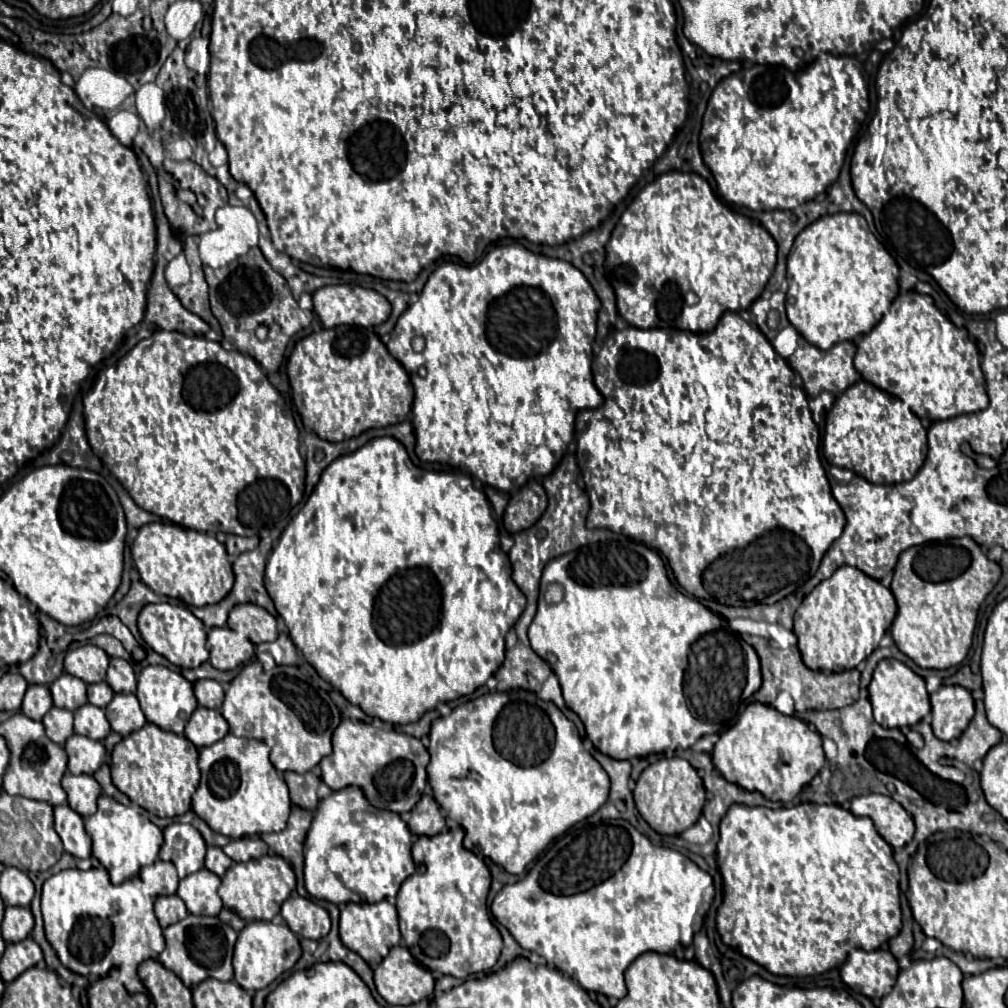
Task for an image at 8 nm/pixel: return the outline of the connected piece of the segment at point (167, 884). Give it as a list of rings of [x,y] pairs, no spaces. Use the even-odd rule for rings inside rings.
[[[154,861],[148,867],[140,869],[140,879],[150,887],[150,895],[158,897],[158,895],[174,895],[176,887],[178,887],[178,875],[176,875],[176,867],[172,863],[164,863],[164,861]]]

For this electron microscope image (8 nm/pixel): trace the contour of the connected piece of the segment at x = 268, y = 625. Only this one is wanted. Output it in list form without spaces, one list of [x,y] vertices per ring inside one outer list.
[[[252,603],[236,605],[228,615],[228,627],[244,633],[254,645],[276,641],[278,637],[276,617],[272,617],[268,611]]]

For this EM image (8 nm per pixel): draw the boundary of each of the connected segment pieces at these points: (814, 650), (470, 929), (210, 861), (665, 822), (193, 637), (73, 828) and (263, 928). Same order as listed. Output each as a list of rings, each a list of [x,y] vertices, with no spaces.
[[[840,567],[830,579],[808,593],[794,615],[798,649],[808,669],[846,671],[862,663],[890,629],[896,615],[896,599],[880,581],[856,567]]]
[[[462,827],[448,829],[434,837],[418,837],[412,845],[418,871],[402,883],[396,897],[400,933],[414,959],[430,971],[440,971],[458,979],[494,967],[502,951],[502,937],[486,905],[490,871],[462,841]]]
[[[208,847],[208,853],[206,853],[206,869],[208,871],[222,877],[226,873],[226,869],[230,867],[230,863],[232,863],[232,859],[228,859],[220,847]]]
[[[680,757],[672,759],[658,759],[656,763],[648,765],[640,779],[636,781],[634,789],[634,801],[638,813],[644,817],[644,821],[660,835],[680,835],[690,825],[698,821],[704,807],[704,785],[698,777],[696,769]]]
[[[169,602],[146,605],[138,617],[138,631],[148,647],[152,647],[156,653],[164,655],[176,667],[194,669],[194,667],[202,665],[204,661],[208,661],[204,623],[200,619],[196,619],[186,606],[174,605]]]
[[[68,805],[54,807],[54,829],[64,843],[64,851],[78,859],[88,859],[92,853],[90,837],[84,829],[84,819]]]
[[[252,921],[238,933],[234,949],[234,981],[248,993],[268,987],[284,971],[292,969],[300,959],[302,949],[298,937],[288,929],[288,925],[274,925],[272,921]]]

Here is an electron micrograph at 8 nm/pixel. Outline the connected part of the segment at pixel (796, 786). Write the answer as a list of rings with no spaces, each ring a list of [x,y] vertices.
[[[750,703],[740,719],[720,735],[712,763],[722,777],[748,791],[758,791],[770,801],[792,801],[826,763],[822,737],[798,717],[786,717],[764,703]]]

